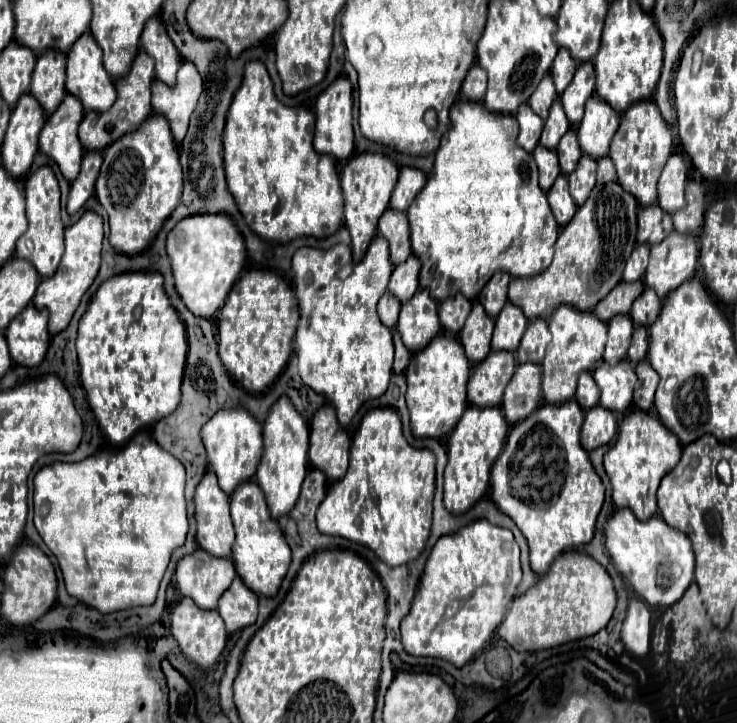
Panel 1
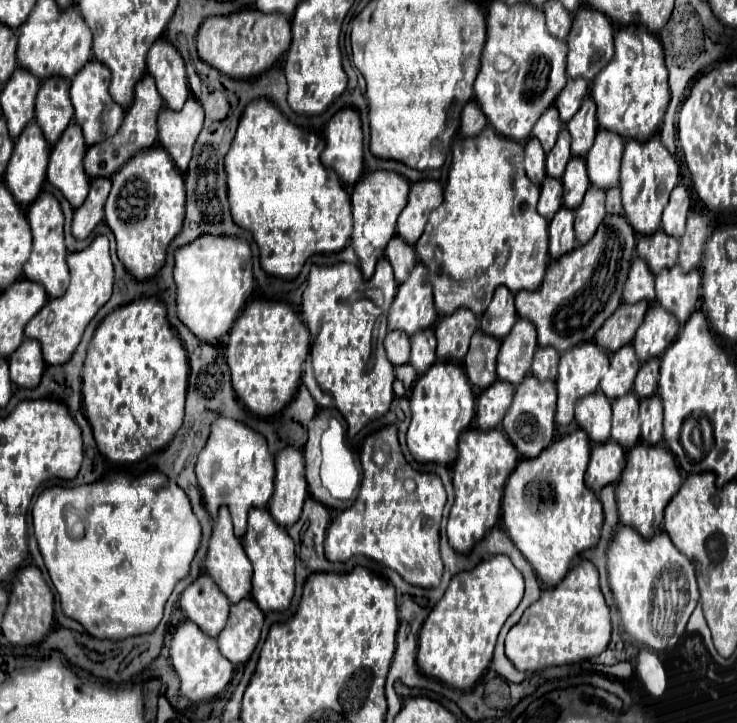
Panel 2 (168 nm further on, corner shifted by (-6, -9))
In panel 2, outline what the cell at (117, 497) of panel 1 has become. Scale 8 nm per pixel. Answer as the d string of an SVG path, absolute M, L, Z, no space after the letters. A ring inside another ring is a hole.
M158 471L140 475L140 477L130 477L128 473L118 473L118 475L112 475L112 479L102 479L102 481L96 481L92 485L82 485L82 487L72 487L72 489L48 487L40 493L38 501L34 503L32 517L34 517L34 535L36 535L36 541L38 541L40 553L44 557L48 575L50 575L50 579L52 579L52 583L54 583L58 595L60 595L60 607L62 607L64 615L78 621L84 627L84 633L88 633L94 639L122 641L122 639L128 639L128 637L152 633L158 627L158 623L162 621L164 605L166 605L172 589L176 587L176 583L180 579L184 579L188 575L192 559L194 559L194 555L200 547L200 525L198 525L198 519L192 513L192 507L190 507L186 493L178 485L168 483L168 477L158 473Z

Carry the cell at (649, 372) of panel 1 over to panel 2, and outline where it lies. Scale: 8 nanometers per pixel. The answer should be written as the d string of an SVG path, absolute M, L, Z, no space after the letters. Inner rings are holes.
M656 395L640 401L640 427L646 445L662 443L662 401Z

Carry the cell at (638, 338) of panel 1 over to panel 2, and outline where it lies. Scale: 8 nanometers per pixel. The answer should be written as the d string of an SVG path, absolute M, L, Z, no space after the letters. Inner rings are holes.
M648 359L636 375L634 393L638 399L648 399L648 397L656 395L656 387L658 387L658 361Z

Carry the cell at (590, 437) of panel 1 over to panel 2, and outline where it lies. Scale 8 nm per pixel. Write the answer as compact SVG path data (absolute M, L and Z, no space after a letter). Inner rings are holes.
M608 441L604 445L596 445L590 453L590 465L586 471L588 489L594 489L598 495L606 485L616 485L620 481L624 465L626 453L618 443Z

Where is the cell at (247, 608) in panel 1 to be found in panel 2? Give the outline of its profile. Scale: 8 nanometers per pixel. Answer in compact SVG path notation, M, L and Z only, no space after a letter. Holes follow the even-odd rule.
M244 599L234 605L224 631L218 635L222 657L226 657L232 665L246 663L260 641L262 623L264 615L252 599Z

